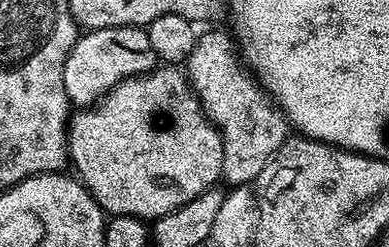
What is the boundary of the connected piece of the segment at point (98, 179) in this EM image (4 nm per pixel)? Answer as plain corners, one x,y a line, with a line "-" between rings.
161,64
150,70
148,74
137,74
134,78
125,78
92,108
78,109
69,120
69,161
72,169
77,169
76,177
88,188
89,194
99,203
106,215
122,214
146,220
156,220
167,216
183,208
191,200
195,200
205,190
214,189
222,181
225,168
221,133
213,125
213,121
205,115
201,101
198,100
196,92
190,86
184,69
173,64

